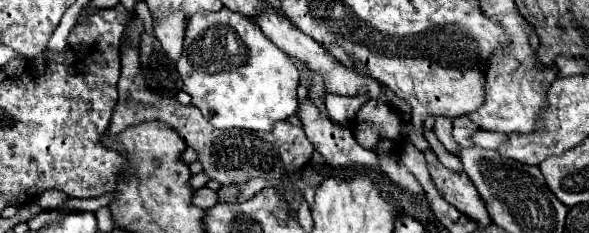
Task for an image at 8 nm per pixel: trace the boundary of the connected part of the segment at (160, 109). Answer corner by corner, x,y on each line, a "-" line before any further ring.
138,18
130,24
130,42
122,48
122,72
118,82
118,104
112,114
108,132
120,134
130,126
158,120
168,124
184,142
186,146
194,148
198,154
198,162
204,166
204,174
210,180
220,184
240,184
250,178
266,178
266,180
280,180
290,182
296,172
300,172
312,158
314,146
306,138
302,126
294,126
288,120
276,122
272,132
250,132
250,130
218,130
214,128
196,106
180,104
176,98
158,98
144,86
144,76
140,74
138,62
138,40
144,32
142,22

